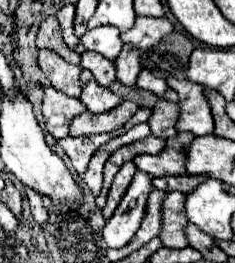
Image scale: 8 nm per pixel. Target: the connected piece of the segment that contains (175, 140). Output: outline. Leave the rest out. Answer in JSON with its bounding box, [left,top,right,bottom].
[134,132,194,176]

